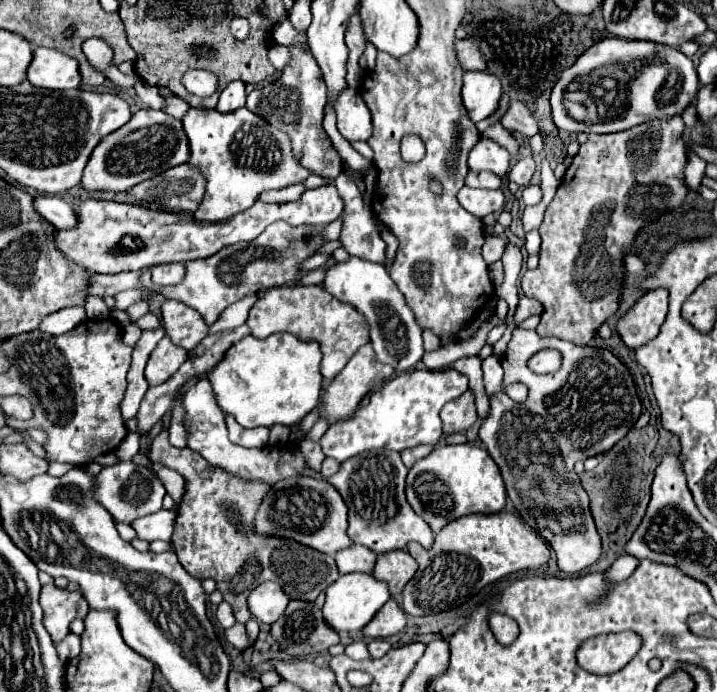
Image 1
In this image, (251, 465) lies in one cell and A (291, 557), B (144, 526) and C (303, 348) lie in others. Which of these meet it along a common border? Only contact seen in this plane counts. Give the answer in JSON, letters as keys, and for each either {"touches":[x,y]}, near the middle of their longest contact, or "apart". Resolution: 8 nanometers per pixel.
{"A":{"touches":[225,469]},"B":"apart","C":{"touches":[214,397]}}

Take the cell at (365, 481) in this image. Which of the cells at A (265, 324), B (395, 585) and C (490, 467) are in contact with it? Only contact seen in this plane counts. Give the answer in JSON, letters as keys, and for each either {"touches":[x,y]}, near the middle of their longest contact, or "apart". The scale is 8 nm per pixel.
{"A":"apart","B":{"touches":[391,549]},"C":{"touches":[412,507]}}

